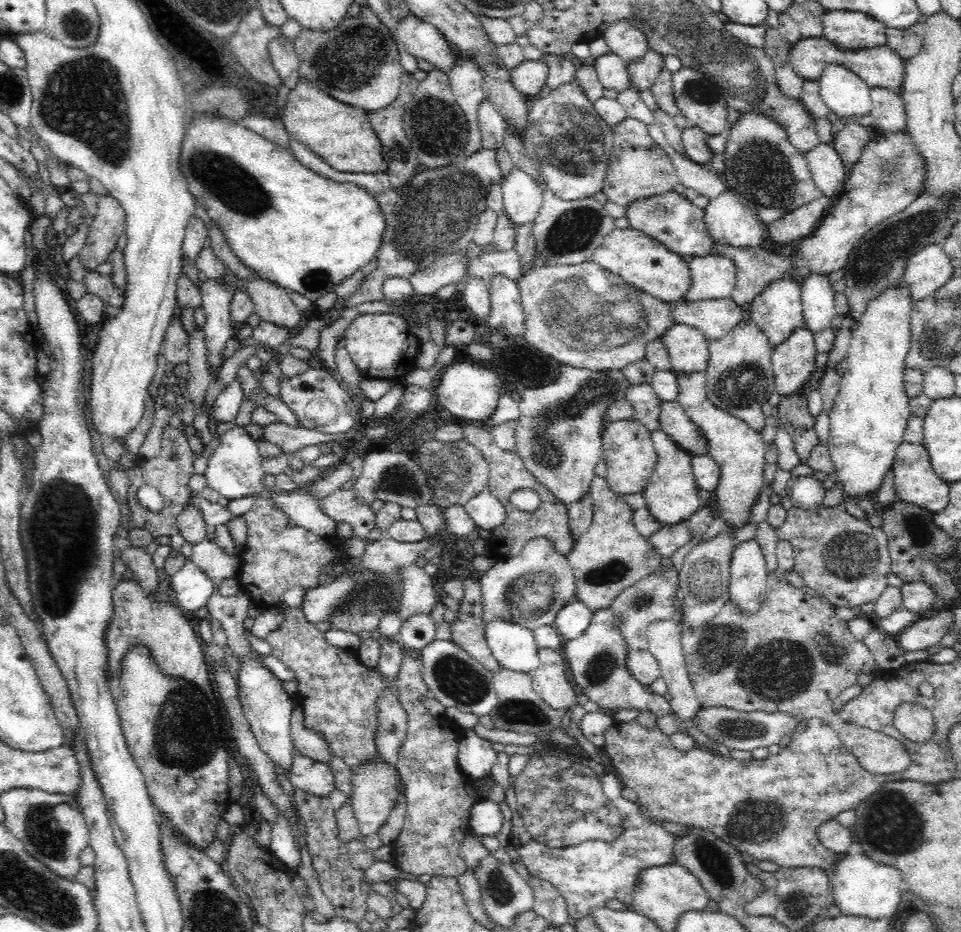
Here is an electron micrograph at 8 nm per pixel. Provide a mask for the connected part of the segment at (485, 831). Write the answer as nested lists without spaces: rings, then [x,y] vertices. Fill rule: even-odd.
[[[486,800],[472,806],[469,820],[472,834],[477,837],[495,836],[501,830],[502,824],[503,816],[498,803]]]

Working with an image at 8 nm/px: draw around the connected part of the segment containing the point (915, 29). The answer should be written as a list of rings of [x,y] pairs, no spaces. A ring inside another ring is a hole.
[[[914,23],[906,30],[899,28],[886,29],[886,46],[899,54],[903,59],[916,56],[922,48],[924,31],[922,23]]]

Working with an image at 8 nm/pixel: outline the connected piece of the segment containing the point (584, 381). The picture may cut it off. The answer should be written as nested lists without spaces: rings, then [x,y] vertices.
[[[558,366],[554,384],[528,388],[522,392],[518,403],[520,417],[515,430],[516,452],[522,457],[532,477],[562,505],[574,505],[582,501],[590,491],[596,463],[603,456],[601,434],[606,425],[606,410],[610,404],[625,399],[630,386],[620,369],[593,373],[587,369]]]

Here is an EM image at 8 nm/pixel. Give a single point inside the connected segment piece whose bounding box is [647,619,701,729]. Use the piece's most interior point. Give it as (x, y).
(663, 637)

